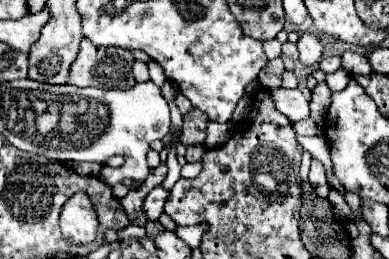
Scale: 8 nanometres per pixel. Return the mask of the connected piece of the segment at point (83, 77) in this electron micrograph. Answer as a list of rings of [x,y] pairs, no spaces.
[[[88,38],[82,40],[78,58],[70,66],[68,84],[74,86],[94,86],[94,88],[132,88],[134,76],[134,56],[128,50],[120,48],[102,48],[88,42]]]

